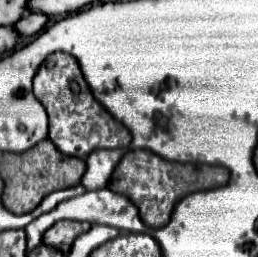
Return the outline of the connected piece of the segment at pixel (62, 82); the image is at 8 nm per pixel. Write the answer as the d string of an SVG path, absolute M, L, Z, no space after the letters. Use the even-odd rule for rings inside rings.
M52 53L40 65L34 77L34 95L36 99L42 101L50 117L48 137L66 155L86 159L96 149L126 149L132 141L130 131L94 99L88 83L82 77L78 61L68 53ZM74 153L88 153L88 155L74 155Z

